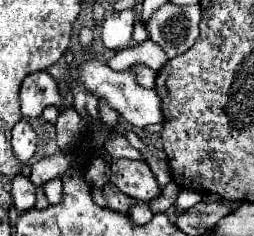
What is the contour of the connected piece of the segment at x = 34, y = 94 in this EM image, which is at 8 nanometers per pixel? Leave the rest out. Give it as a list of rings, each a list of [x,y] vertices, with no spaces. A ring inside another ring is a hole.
[[[36,71],[22,81],[20,103],[22,103],[22,115],[30,119],[30,117],[40,117],[42,111],[50,105],[62,109],[64,95],[50,73]]]

